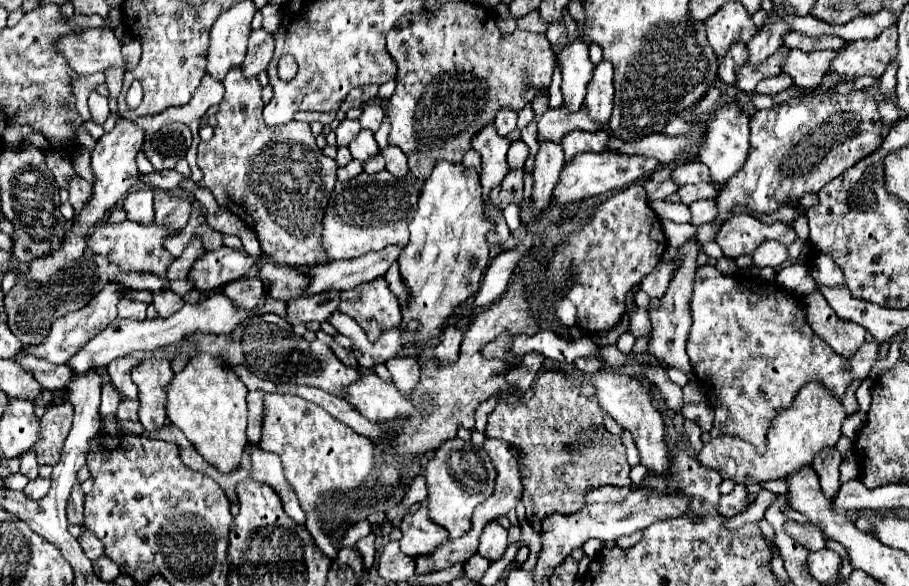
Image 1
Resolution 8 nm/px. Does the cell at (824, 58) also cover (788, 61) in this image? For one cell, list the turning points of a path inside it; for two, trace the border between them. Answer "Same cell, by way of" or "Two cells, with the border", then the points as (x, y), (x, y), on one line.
Same cell, by way of (823, 59)

